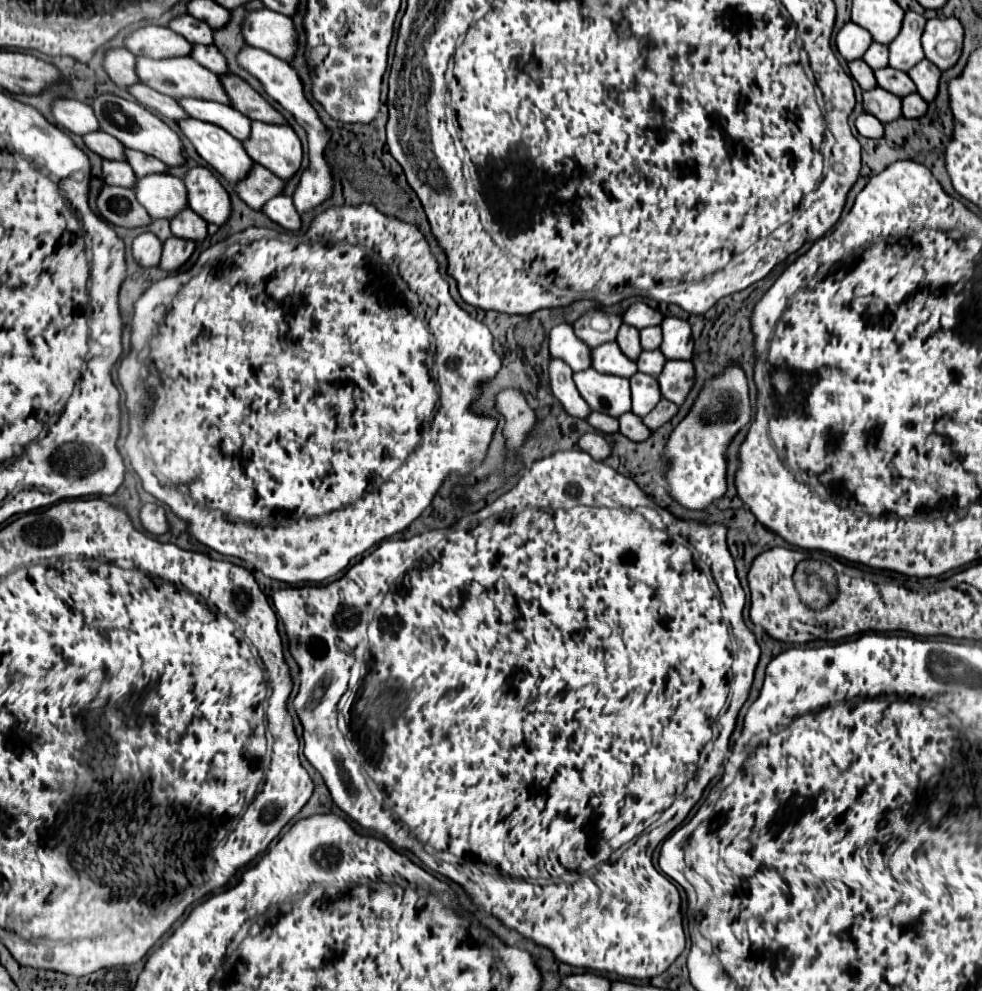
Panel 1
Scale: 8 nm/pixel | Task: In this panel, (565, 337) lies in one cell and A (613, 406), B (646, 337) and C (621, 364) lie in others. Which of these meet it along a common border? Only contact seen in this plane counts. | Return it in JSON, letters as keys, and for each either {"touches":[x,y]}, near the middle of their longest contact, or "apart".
{"A":{"touches":[581,370]},"B":"apart","C":{"touches":[590,357]}}

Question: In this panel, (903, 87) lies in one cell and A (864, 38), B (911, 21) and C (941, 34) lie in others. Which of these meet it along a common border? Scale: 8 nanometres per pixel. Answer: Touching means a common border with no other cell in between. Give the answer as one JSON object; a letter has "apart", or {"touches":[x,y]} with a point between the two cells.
{"A":"apart","B":{"touches":[897,69]},"C":"apart"}

